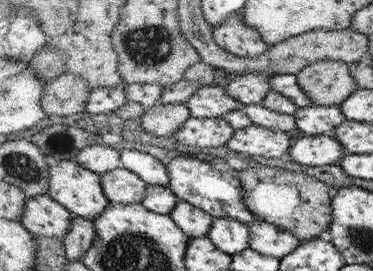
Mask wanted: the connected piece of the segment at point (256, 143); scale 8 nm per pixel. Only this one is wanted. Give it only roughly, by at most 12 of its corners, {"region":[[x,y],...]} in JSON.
{"region":[[261,126],[238,130],[234,154],[280,159],[294,144],[289,133]]}

